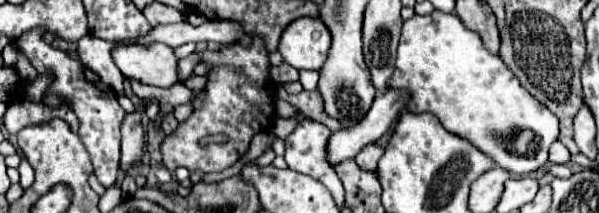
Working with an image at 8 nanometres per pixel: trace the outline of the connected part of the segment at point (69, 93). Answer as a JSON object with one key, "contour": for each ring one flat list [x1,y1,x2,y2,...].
{"contour":[[47,28,29,30,29,32,19,36,17,44,27,54,27,58,31,60,31,64,37,68,39,74,53,70,55,82,47,88,43,102,51,104,51,106,61,106,65,100,69,100,71,110,77,114,77,118,81,122,79,136,81,136,81,142,85,144,89,156,91,156,95,174,97,174,99,182,105,188,109,188,115,184,117,172,119,172,119,146,121,146,119,126,121,126,121,120,125,116,125,110,119,106,115,92,107,84,103,84,101,78,93,70,85,68,81,62,71,60,63,50,57,50,51,44,45,44,45,40,43,40,45,32,47,32]]}

